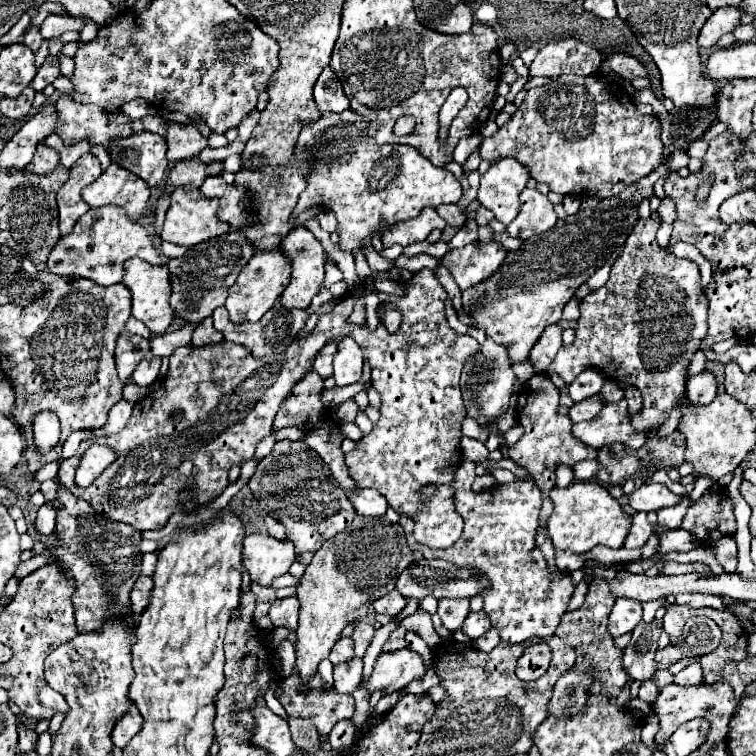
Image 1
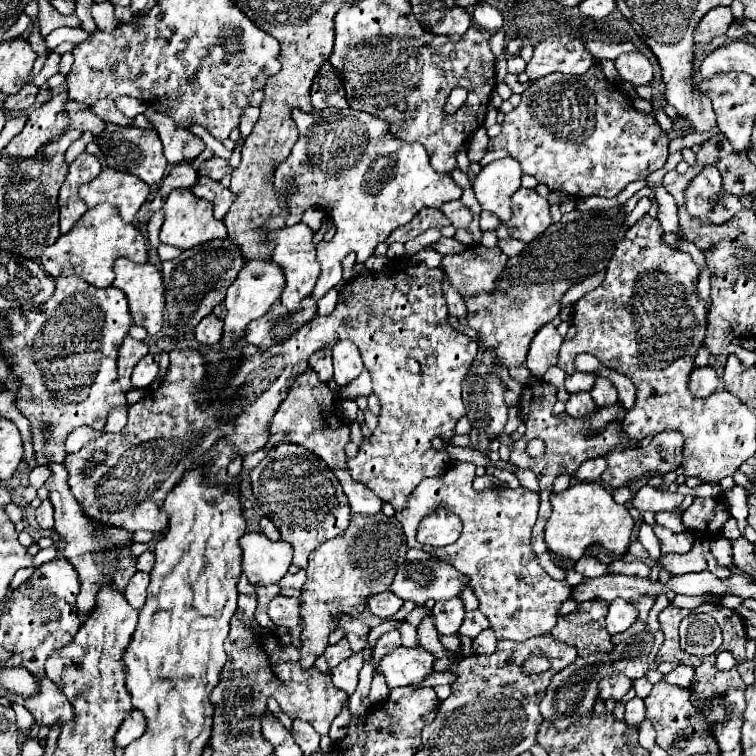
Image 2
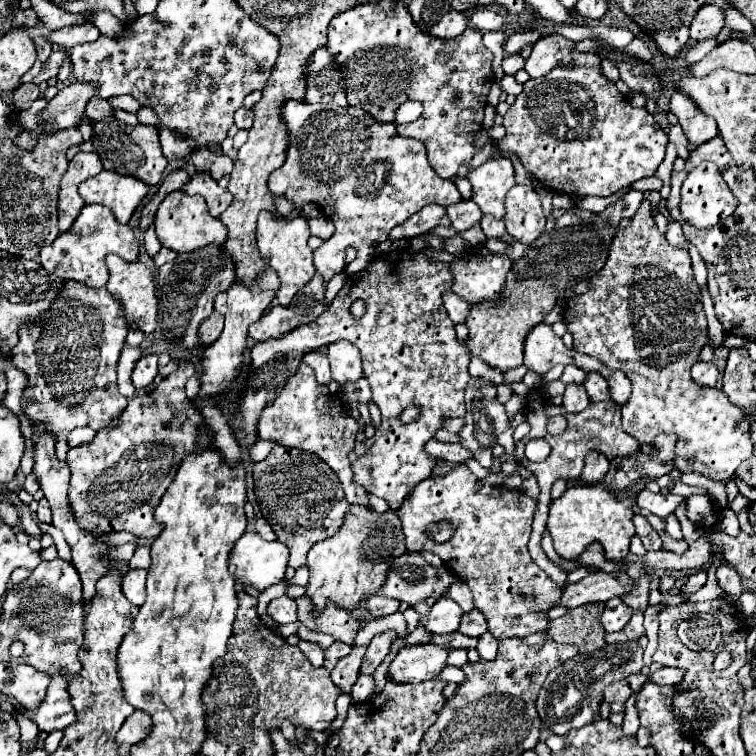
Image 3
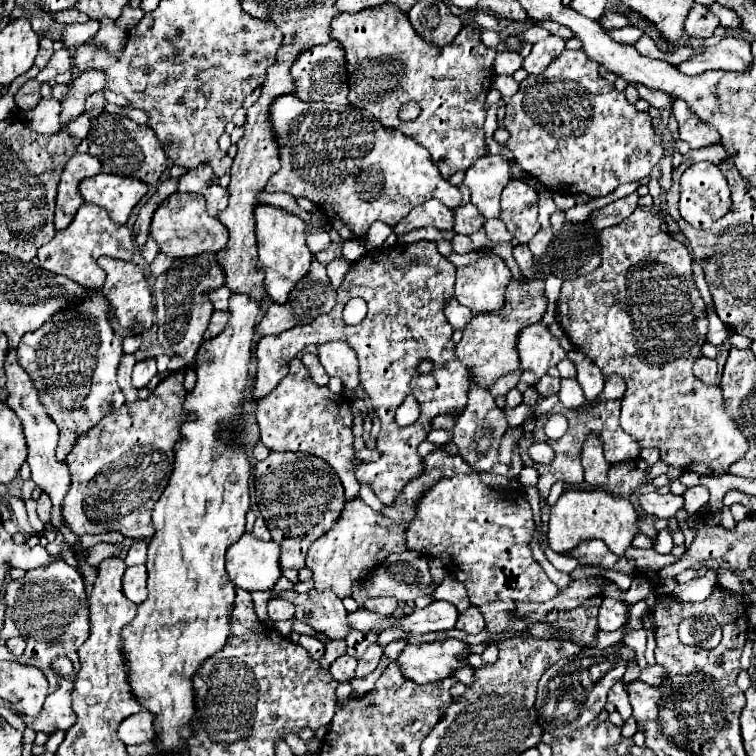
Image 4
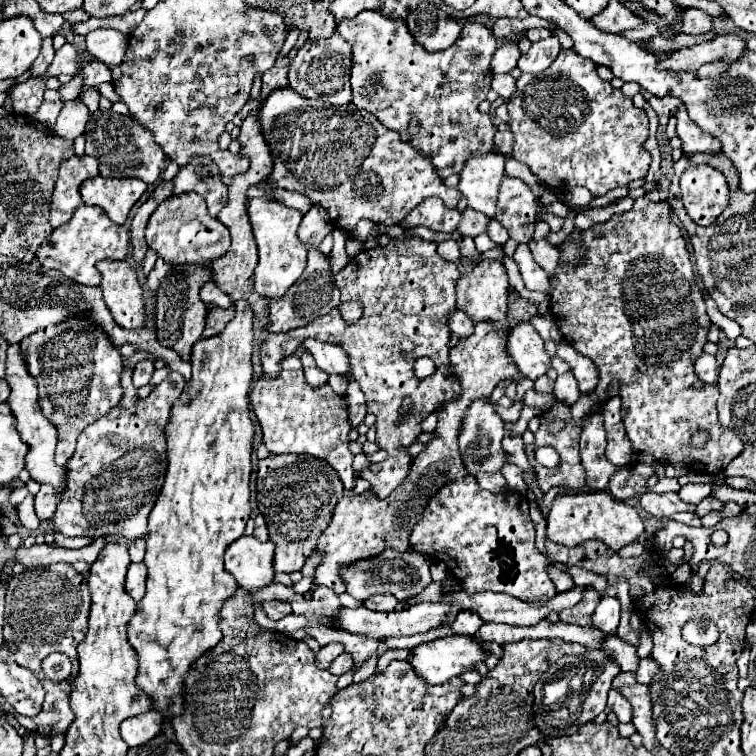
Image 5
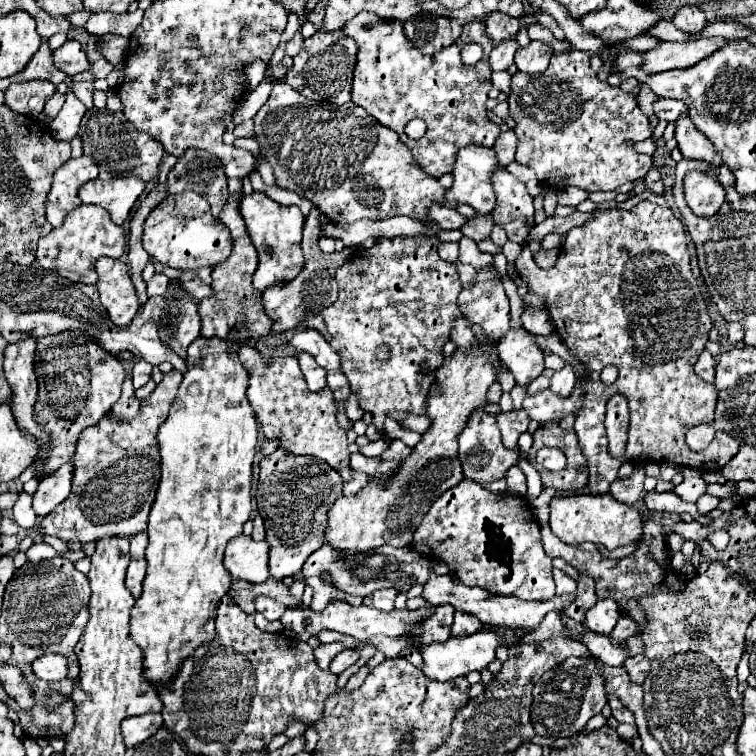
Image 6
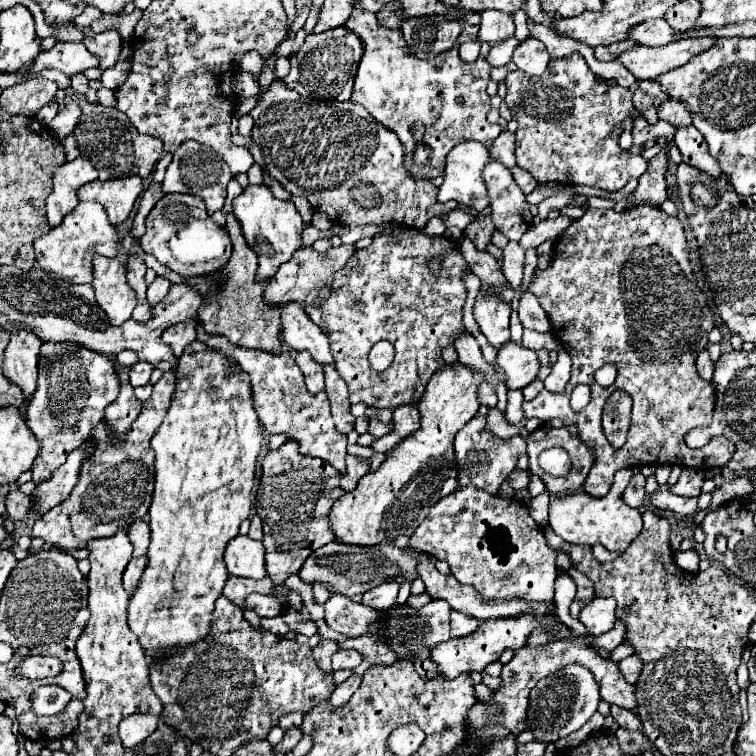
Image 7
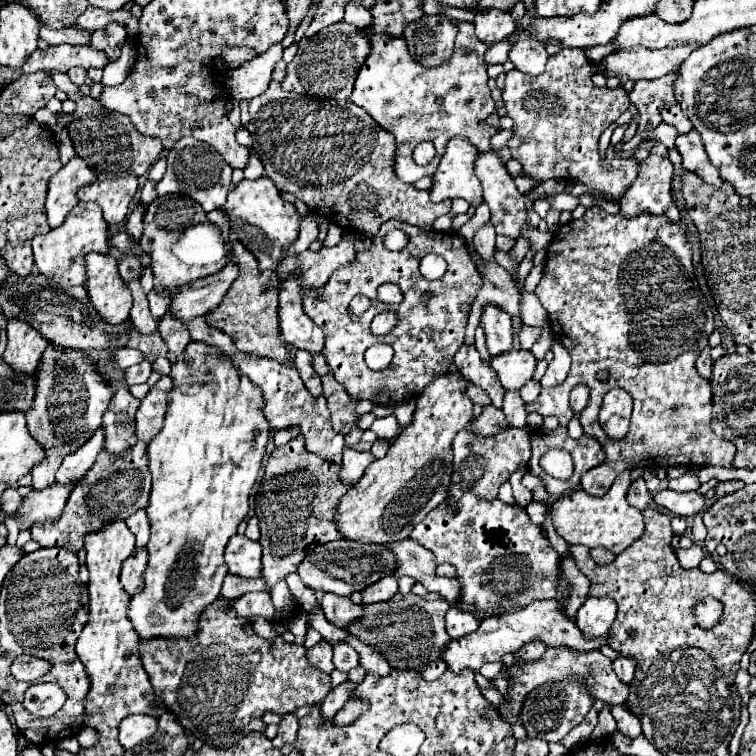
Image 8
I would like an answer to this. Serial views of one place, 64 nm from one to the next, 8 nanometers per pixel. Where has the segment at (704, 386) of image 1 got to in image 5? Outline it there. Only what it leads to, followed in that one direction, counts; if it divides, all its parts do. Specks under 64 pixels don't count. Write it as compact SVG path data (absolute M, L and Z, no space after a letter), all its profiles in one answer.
M704 352L704 354L696 360L694 368L696 368L696 376L698 376L702 382L706 382L706 384L714 384L714 382L716 382L716 378L718 378L718 366L716 366L716 358L714 358L712 354L706 354L706 352Z

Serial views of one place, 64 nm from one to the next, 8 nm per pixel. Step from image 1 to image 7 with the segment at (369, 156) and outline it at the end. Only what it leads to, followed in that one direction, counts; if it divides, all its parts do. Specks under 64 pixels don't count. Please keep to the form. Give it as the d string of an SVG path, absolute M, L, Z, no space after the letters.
M274 80L252 108L254 118L252 140L260 146L268 174L276 178L292 196L306 196L314 210L326 212L336 224L406 224L410 228L426 228L428 220L456 208L456 202L436 202L436 186L426 180L412 180L402 168L404 148L396 134L376 122L360 104L352 100L308 100L286 88L282 80Z

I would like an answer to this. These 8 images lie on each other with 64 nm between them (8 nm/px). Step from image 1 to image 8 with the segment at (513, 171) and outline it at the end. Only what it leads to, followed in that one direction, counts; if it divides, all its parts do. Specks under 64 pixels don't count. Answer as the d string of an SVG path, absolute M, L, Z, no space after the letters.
M450 138L446 152L432 174L430 198L432 202L442 202L446 198L464 198L472 206L482 202L482 186L474 174L472 160L476 158L476 148L464 138Z

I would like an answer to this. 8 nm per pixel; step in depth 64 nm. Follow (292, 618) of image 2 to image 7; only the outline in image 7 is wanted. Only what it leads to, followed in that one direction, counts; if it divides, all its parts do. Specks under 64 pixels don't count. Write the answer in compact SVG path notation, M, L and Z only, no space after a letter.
M250 594L246 598L246 608L254 610L262 618L274 618L274 616L282 614L282 608L280 608L280 604L276 604L276 598L266 596L266 594Z

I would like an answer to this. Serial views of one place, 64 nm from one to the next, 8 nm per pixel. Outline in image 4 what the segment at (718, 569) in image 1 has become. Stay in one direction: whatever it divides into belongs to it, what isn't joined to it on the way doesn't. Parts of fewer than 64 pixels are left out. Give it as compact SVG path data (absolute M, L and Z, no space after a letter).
M720 568L718 570L719 585L735 594L743 593L743 587L740 578L731 570L727 568Z

